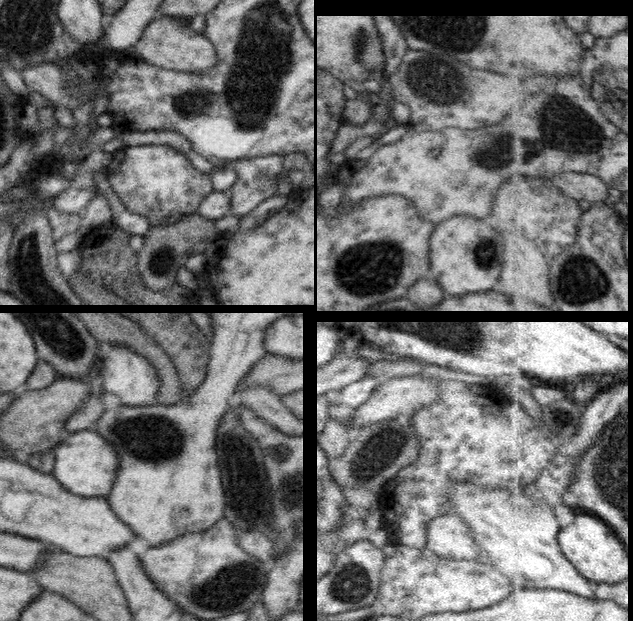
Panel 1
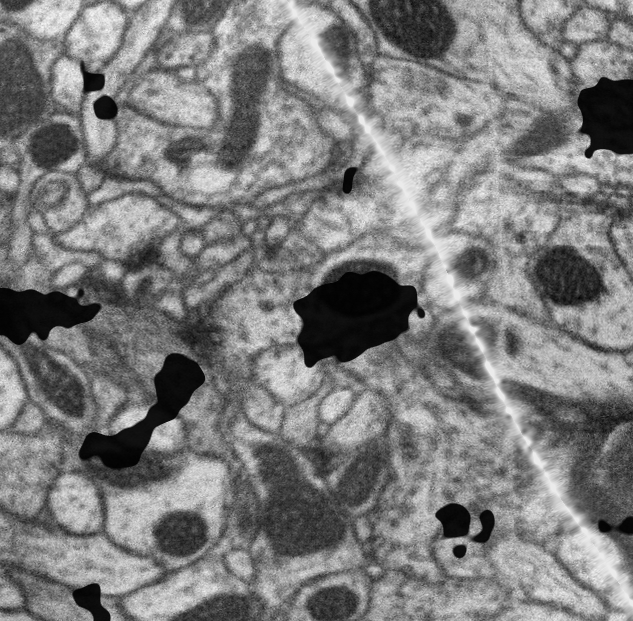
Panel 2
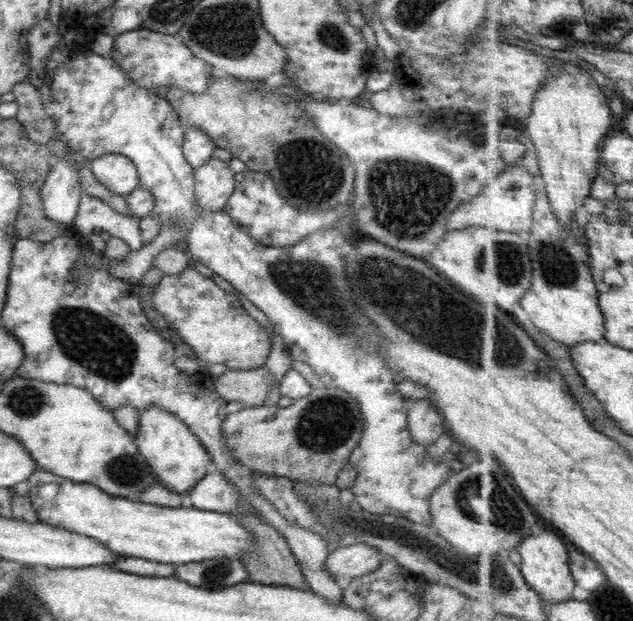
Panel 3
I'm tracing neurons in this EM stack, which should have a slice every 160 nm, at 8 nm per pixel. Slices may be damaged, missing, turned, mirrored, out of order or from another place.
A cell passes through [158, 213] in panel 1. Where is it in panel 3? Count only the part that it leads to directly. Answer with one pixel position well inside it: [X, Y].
[117, 175]

